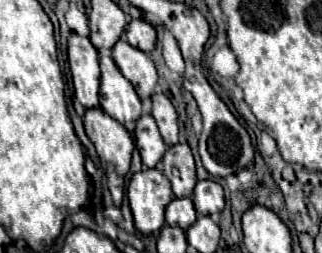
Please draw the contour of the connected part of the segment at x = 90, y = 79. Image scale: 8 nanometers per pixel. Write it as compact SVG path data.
M71 32L67 40L67 56L73 76L73 86L75 86L75 98L85 108L99 106L97 48L93 48L87 36L79 36L77 32Z

